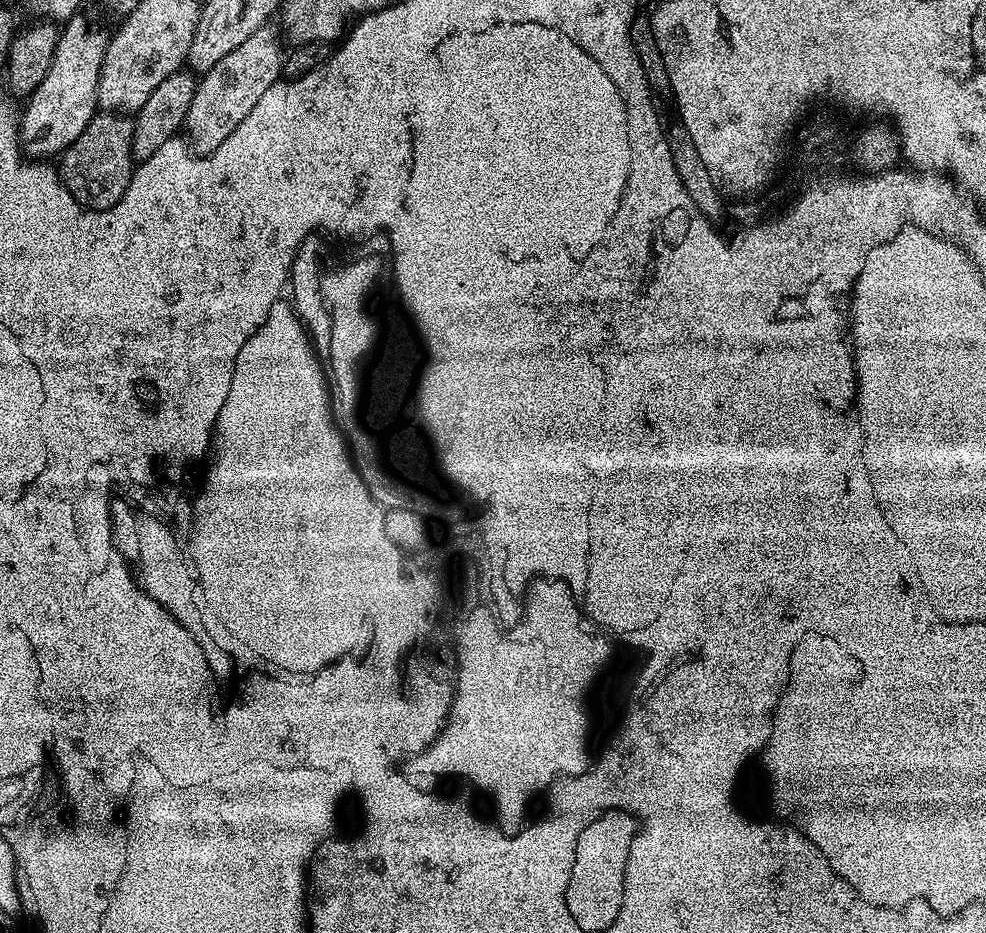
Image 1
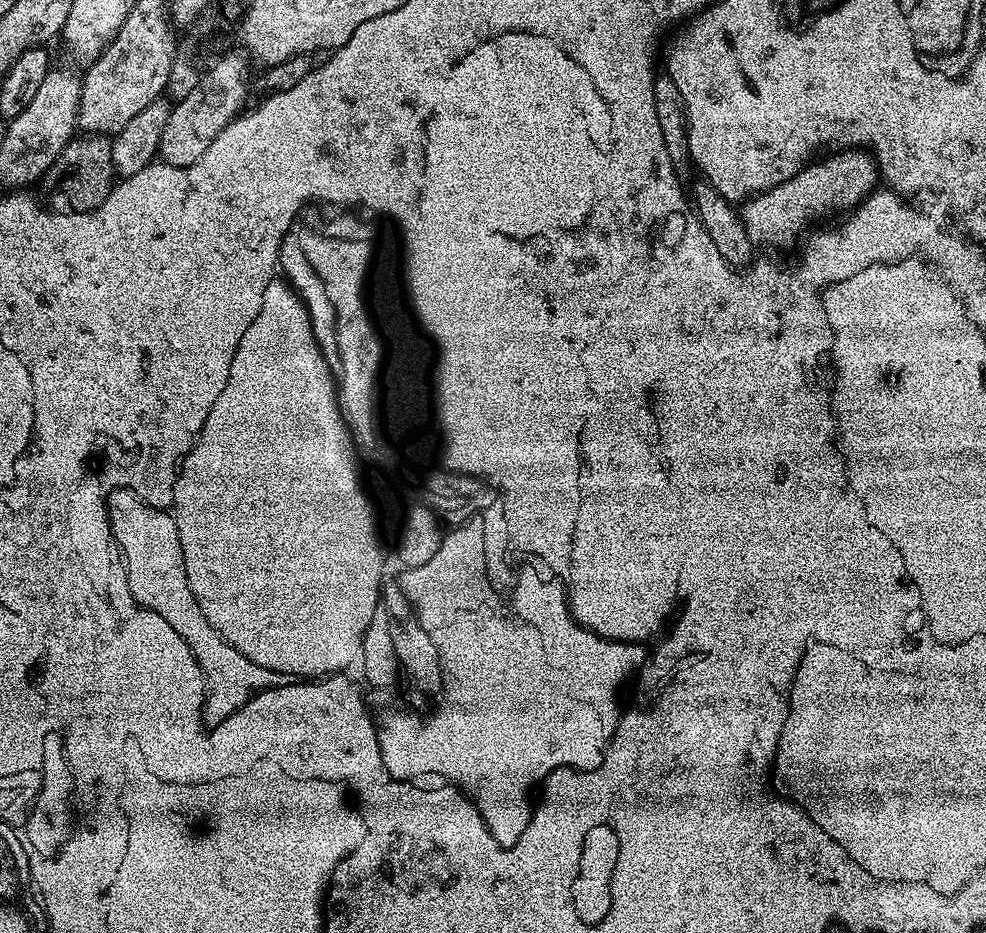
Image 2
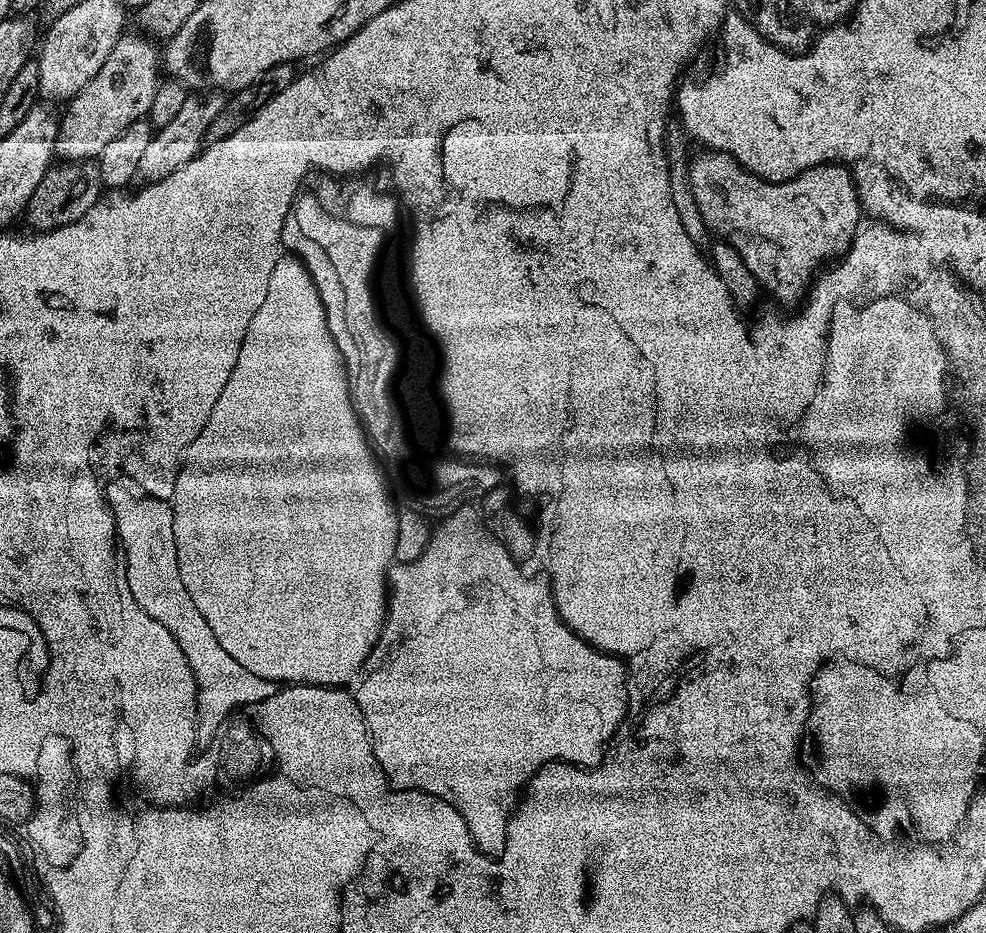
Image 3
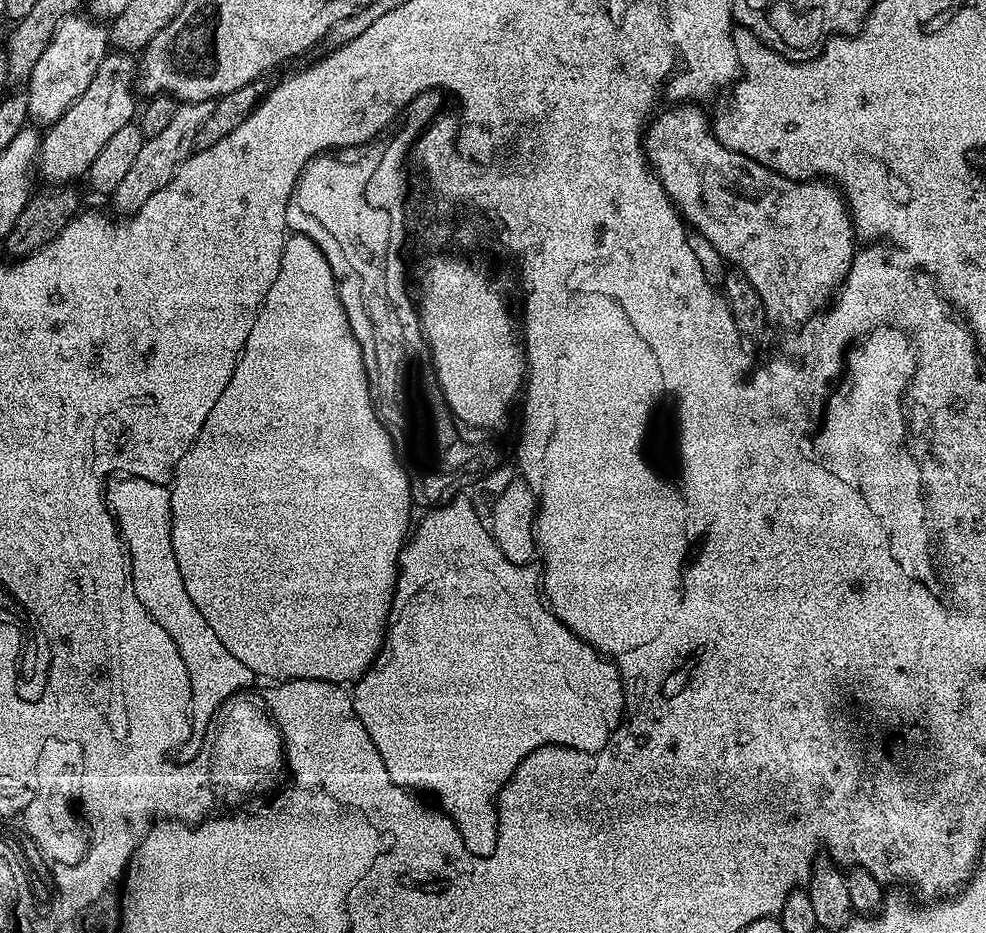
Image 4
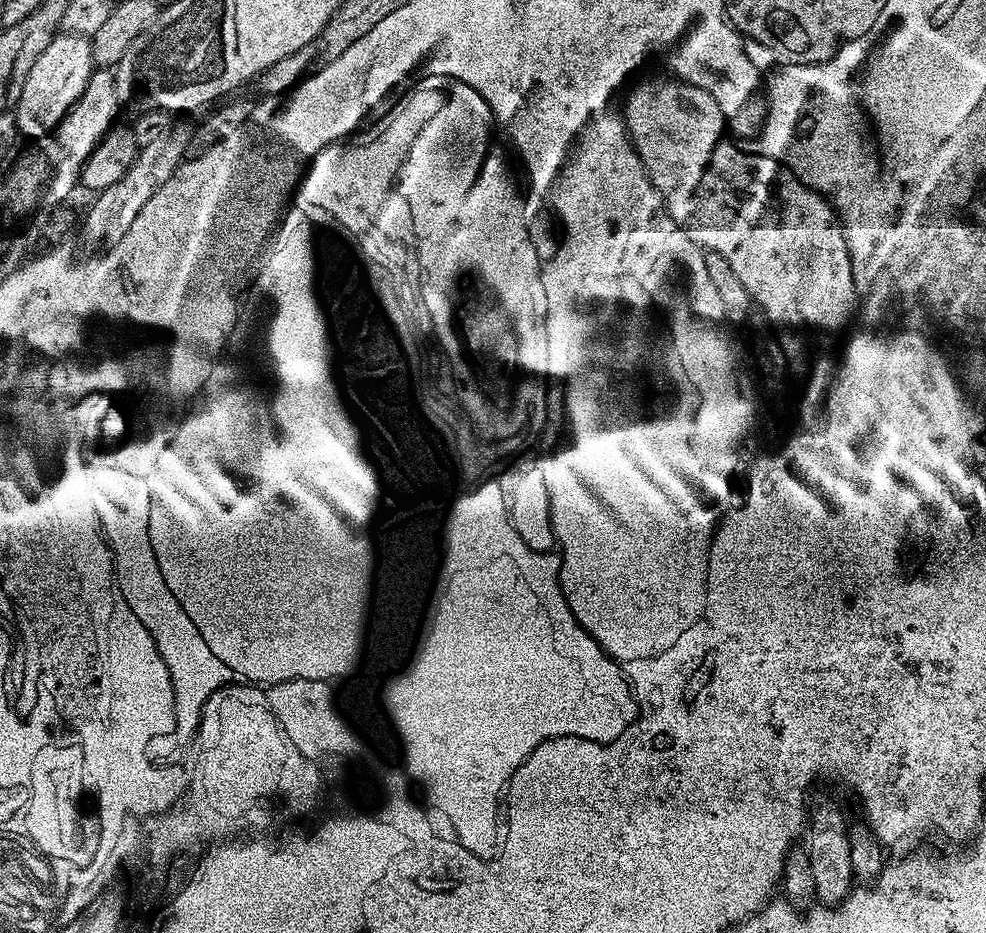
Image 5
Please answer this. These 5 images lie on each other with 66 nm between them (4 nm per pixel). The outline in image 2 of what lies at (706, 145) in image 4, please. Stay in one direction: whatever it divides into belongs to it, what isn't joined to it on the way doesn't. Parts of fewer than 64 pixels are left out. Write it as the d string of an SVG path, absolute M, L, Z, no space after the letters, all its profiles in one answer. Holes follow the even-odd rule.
M841 148L828 155L832 156L805 164L804 169L794 178L773 188L767 188L764 192L758 192L755 196L743 201L742 219L749 238L754 242L776 244L781 250L787 249L788 244L794 243L796 239L799 241L813 227L811 224L815 220L820 220L831 212L847 213L851 209L860 207L863 200L872 195L878 184L878 169L876 159L872 157L871 152L862 148Z

